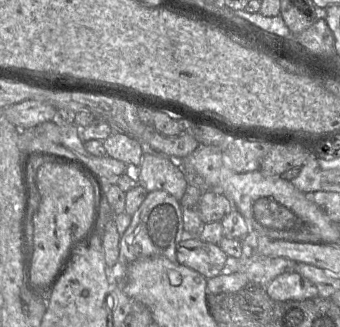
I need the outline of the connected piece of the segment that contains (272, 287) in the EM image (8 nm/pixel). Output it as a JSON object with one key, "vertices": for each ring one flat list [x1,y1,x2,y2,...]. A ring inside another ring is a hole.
{"vertices":[[295,271,275,277,265,290,275,301,303,301,319,296,317,287]]}

